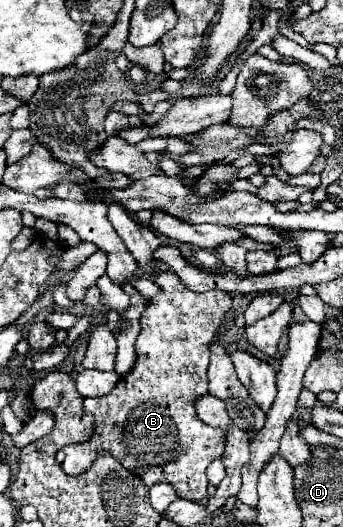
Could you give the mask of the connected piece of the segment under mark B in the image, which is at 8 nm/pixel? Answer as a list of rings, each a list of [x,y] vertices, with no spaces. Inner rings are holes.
[[[174,272],[156,274],[154,284],[160,288],[160,294],[150,300],[140,318],[142,332],[136,338],[138,364],[128,374],[124,374],[106,396],[84,398],[86,412],[96,418],[96,436],[82,444],[64,446],[56,458],[62,470],[74,476],[86,472],[94,458],[106,450],[118,460],[122,460],[122,464],[130,468],[130,472],[140,476],[148,486],[156,482],[168,482],[174,486],[178,498],[200,504],[206,498],[206,468],[224,452],[224,432],[202,422],[196,414],[194,404],[200,396],[208,393],[210,344],[214,342],[218,328],[222,326],[222,318],[232,308],[232,296],[224,290],[210,290],[206,294],[190,292]]]

